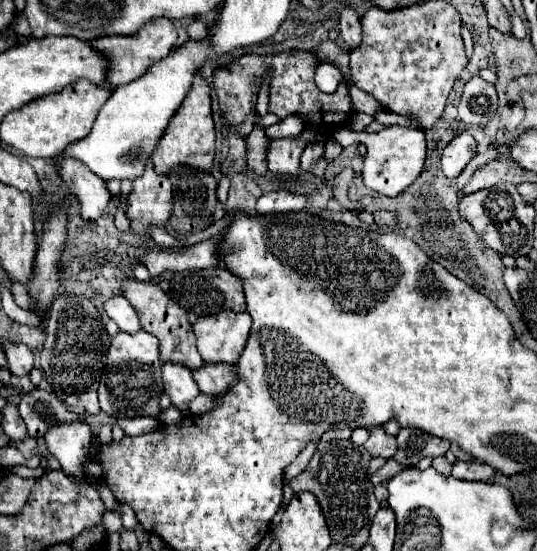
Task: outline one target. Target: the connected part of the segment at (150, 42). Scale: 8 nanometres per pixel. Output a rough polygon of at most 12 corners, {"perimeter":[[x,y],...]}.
{"perimeter":[[151,19],[131,37],[109,35],[93,47],[111,59],[109,81],[143,75],[177,43],[171,19]]}

